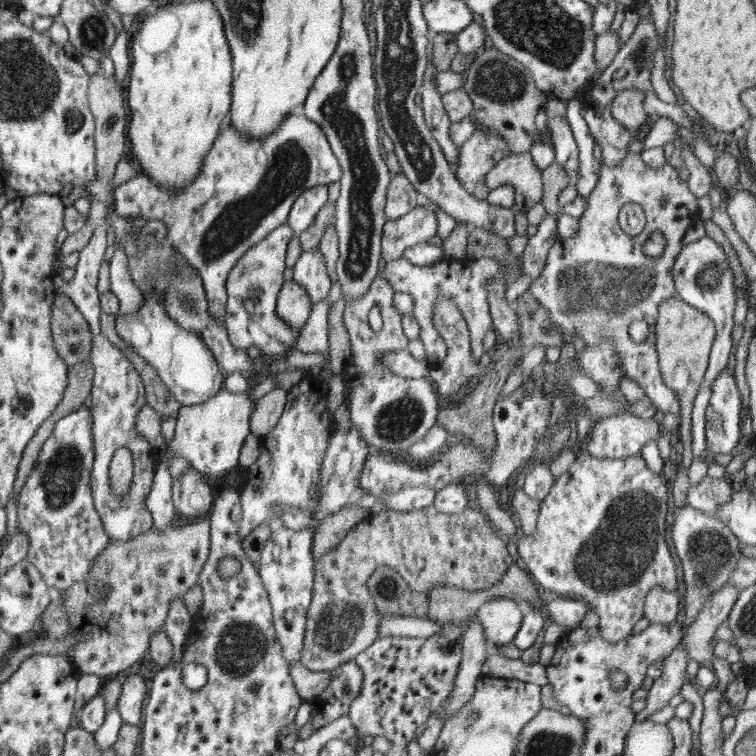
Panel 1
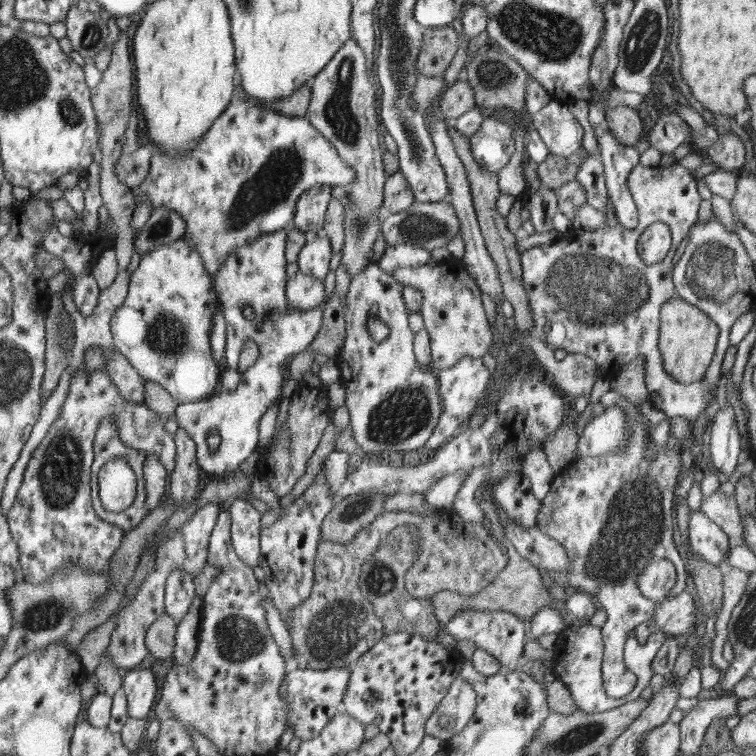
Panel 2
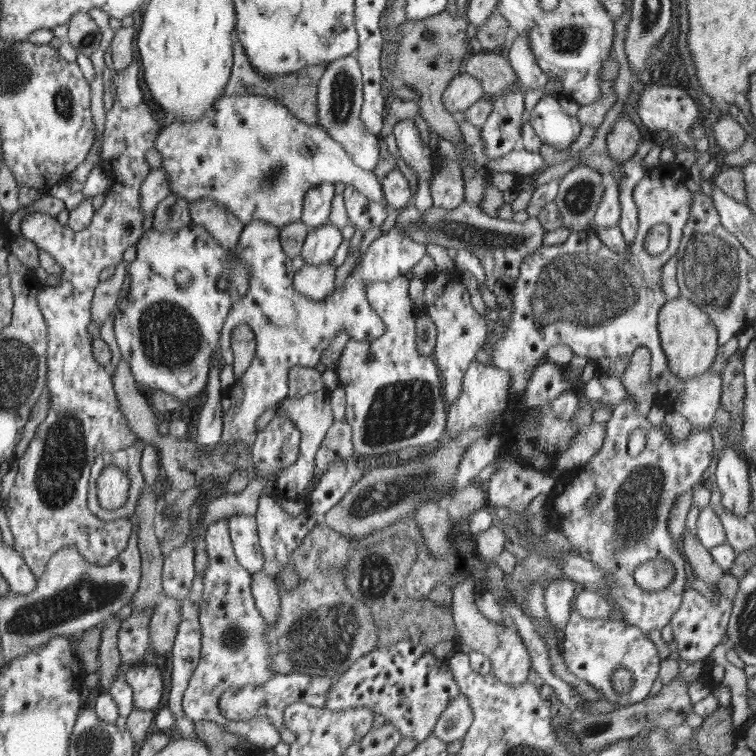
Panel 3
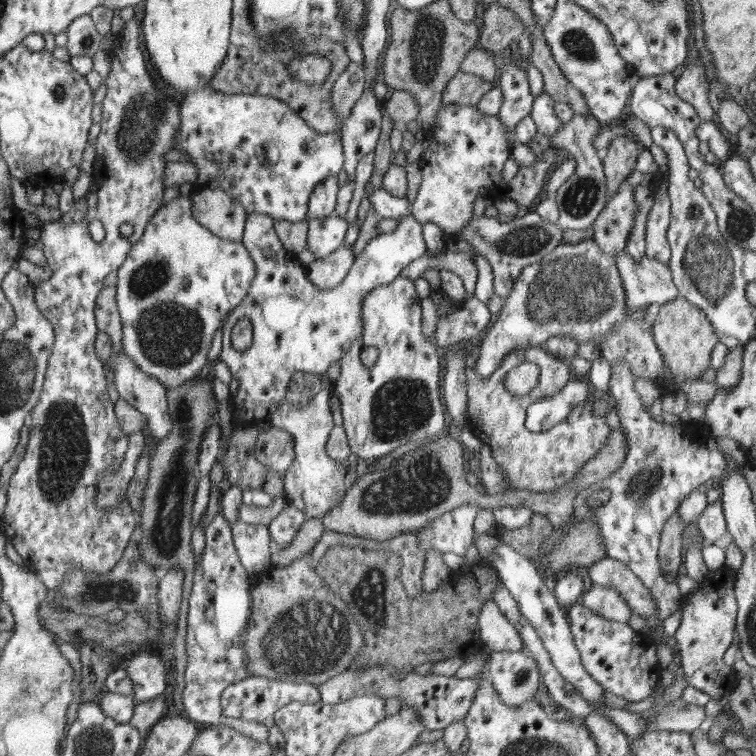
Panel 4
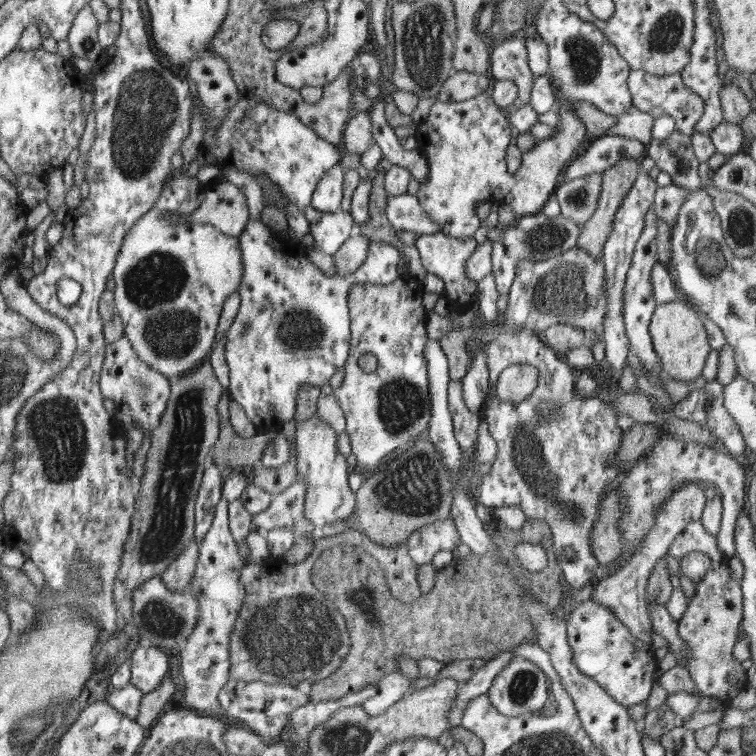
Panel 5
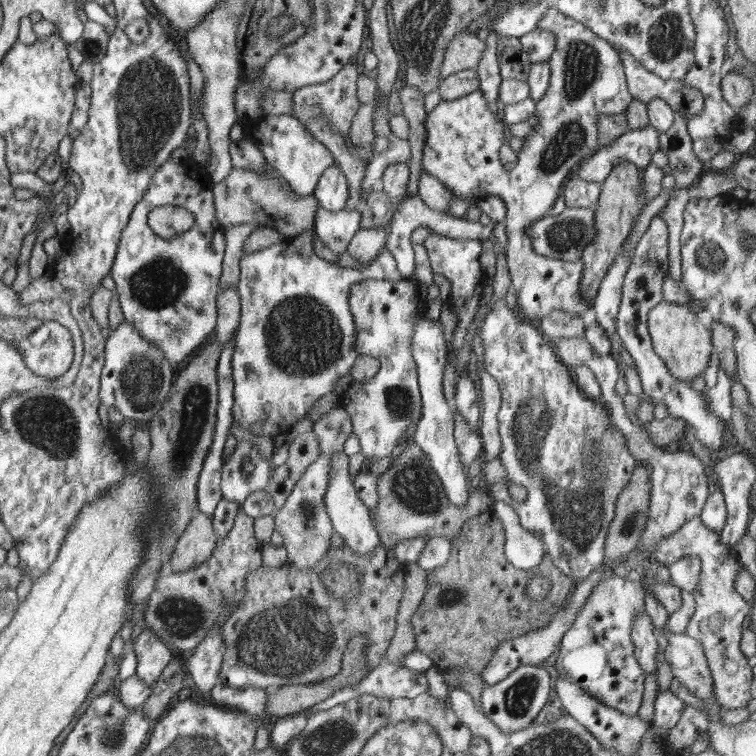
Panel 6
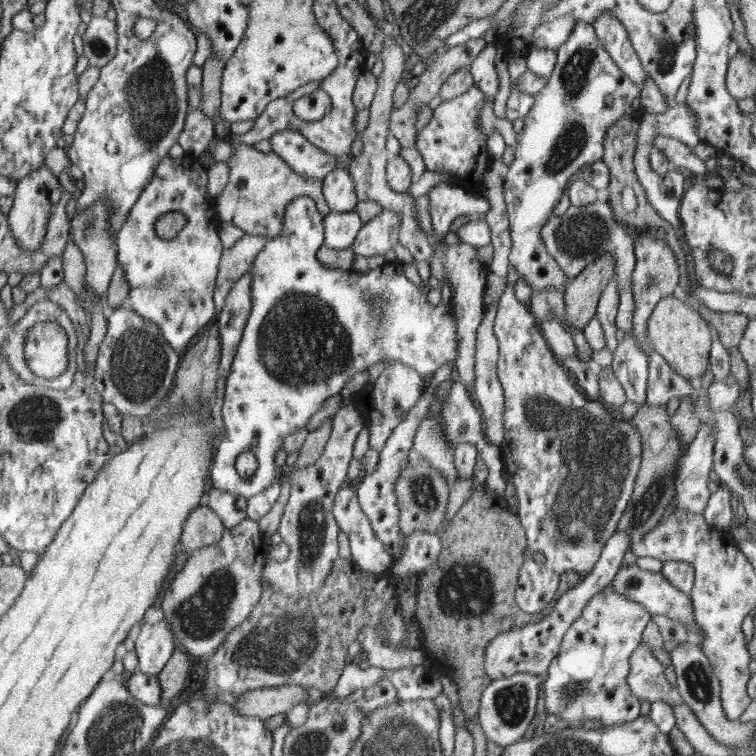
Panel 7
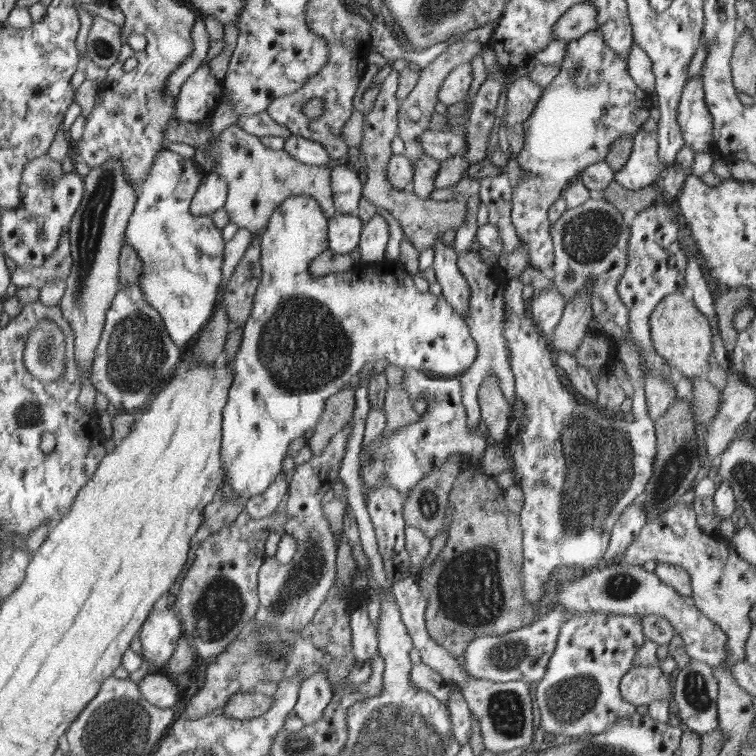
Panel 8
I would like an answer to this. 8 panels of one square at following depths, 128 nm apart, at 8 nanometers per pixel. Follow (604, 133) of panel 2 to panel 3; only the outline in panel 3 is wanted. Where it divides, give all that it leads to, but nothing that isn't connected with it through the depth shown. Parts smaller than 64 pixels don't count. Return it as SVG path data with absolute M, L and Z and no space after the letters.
M627 160L621 166L621 171L626 174L619 185L619 200L622 206L622 215L618 227L622 232L624 241L629 247L634 245L638 233L638 206L633 198L636 184L643 179L647 169L642 167L640 161Z

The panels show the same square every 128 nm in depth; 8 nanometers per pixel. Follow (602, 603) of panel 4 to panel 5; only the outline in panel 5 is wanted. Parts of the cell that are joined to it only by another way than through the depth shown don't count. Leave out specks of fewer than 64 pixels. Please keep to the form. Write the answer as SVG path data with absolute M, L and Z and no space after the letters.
M684 484L684 488L676 491L666 503L655 512L655 526L651 528L646 543L630 558L626 558L624 566L610 576L596 579L588 597L604 603L635 636L639 636L642 643L652 647L653 626L647 607L647 584L650 573L655 569L656 563L667 554L668 548L674 539L692 521L700 520L706 504L705 486L699 484Z

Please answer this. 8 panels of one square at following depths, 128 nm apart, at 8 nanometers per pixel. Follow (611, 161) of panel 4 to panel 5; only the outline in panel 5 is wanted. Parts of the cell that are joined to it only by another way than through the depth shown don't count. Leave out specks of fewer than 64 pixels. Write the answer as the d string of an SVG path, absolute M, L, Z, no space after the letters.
M622 159L602 173L598 208L581 228L576 247L586 249L592 256L603 256L604 244L611 236L615 217L638 176L636 159Z

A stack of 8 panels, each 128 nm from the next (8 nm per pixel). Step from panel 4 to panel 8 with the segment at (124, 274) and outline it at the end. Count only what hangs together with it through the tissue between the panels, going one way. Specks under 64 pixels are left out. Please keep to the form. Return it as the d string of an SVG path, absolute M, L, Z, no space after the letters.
M169 149L160 151L150 168L150 174L144 179L142 194L135 205L124 240L140 258L142 272L137 281L143 285L145 299L162 314L163 324L171 340L187 349L188 342L202 330L202 326L215 312L214 306L220 282L223 282L223 263L226 259L223 234L220 234L211 216L195 216L191 213L191 201L197 195L198 186L202 186L202 183L194 166L194 157L186 159Z

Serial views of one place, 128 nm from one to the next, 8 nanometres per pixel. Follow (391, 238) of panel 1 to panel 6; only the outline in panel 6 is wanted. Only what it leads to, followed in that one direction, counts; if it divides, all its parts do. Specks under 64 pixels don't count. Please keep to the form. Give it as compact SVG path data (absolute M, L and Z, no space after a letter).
M566 208L562 214L552 217L550 214L533 223L527 229L527 236L531 240L531 246L535 249L536 254L547 256L547 258L554 258L564 261L578 261L583 252L595 240L595 212L590 208Z

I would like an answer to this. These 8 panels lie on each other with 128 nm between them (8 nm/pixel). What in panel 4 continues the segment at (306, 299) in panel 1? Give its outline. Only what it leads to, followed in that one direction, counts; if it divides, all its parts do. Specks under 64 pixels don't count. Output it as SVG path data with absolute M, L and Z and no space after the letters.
M342 246L332 255L316 259L308 265L308 280L324 290L338 287L355 265L352 249L350 246Z

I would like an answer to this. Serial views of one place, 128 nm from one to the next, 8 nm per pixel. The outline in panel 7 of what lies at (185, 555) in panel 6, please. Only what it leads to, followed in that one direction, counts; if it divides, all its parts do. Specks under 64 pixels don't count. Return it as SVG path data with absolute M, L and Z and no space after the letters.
M200 504L187 520L181 546L184 546L185 551L193 556L202 548L218 543L225 529L220 516L207 504Z

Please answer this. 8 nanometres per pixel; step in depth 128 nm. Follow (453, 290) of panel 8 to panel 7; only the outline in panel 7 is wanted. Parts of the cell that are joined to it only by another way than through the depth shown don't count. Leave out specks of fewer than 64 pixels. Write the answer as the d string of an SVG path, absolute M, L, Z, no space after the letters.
M441 182L426 196L430 198L430 215L434 227L434 236L430 242L436 247L443 246L442 241L450 232L455 218L464 215L475 218L480 214L488 214L490 210L488 199L484 196L478 198L470 189L454 182Z

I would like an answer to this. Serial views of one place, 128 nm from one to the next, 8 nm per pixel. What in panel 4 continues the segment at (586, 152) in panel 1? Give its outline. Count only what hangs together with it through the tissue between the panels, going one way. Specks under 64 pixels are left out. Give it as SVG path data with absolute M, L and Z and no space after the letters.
M626 179L620 185L619 192L609 198L606 207L592 225L591 229L595 232L592 240L610 256L616 256L627 249L634 218L638 213L634 190L634 184Z

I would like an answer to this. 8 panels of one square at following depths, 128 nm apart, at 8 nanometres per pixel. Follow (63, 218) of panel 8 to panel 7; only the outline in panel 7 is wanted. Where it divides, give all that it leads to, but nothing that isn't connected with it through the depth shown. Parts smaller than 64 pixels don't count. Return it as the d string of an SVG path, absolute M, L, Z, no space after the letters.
M46 165L18 180L16 192L13 195L14 206L8 217L11 218L11 229L15 232L15 237L25 252L26 250L39 250L42 247L44 236L47 235L50 213L60 201L66 199L66 194L58 177L52 174Z

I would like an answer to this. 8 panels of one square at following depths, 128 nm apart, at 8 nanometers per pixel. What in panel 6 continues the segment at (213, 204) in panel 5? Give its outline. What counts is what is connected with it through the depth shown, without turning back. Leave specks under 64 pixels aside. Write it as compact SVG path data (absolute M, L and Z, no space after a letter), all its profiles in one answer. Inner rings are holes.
M269 164L268 167L265 173L259 173L233 166L231 174L214 185L212 192L219 224L226 229L248 224L256 225L256 228L272 228L285 239L313 228L316 212L319 211L319 201L314 194L306 197L296 195L288 181L275 168ZM168 205L155 208L148 214L150 229L164 240L188 234L194 220L194 215L185 208L170 208Z

